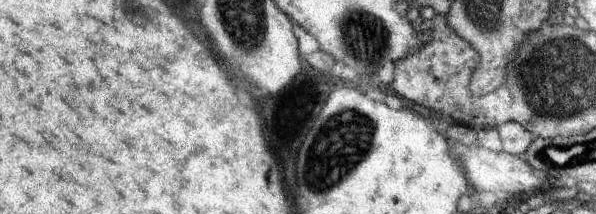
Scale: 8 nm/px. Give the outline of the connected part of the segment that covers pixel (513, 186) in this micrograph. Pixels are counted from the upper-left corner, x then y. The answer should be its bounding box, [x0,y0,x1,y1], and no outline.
[448,139,550,197]

